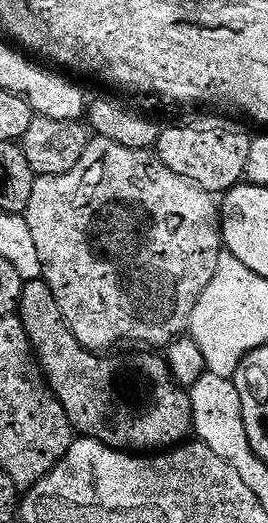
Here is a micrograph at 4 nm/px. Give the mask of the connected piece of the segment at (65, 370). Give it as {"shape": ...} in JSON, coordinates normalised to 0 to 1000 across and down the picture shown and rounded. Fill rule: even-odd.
{"shape":[[[157,532],[90,539],[63,600],[93,621],[93,637],[108,637],[108,652],[131,671],[131,688],[160,709],[160,723],[213,767],[228,767],[269,816],[299,834],[354,839],[399,855],[425,855],[433,862],[563,866],[582,859],[649,857],[716,830],[724,786],[713,780],[709,753],[657,732],[604,677],[534,675],[549,679],[511,681],[504,696],[474,704],[459,694],[410,694],[399,683],[373,683],[358,673],[325,669],[254,629],[213,583],[213,568],[198,568],[183,545]]]}

